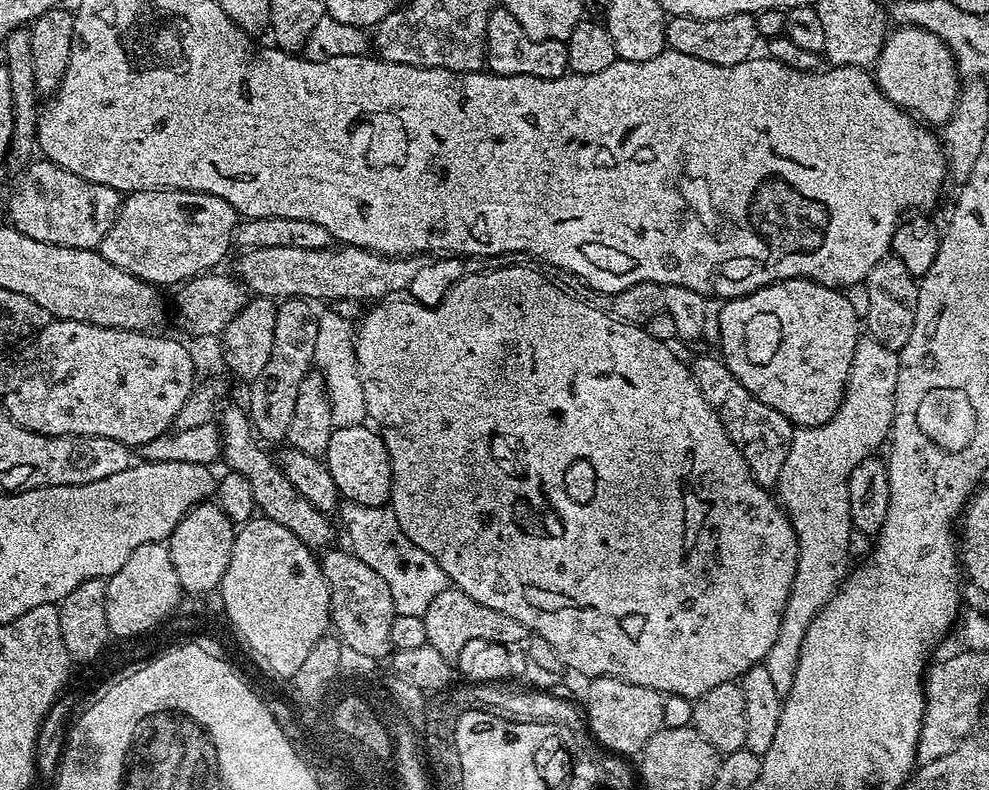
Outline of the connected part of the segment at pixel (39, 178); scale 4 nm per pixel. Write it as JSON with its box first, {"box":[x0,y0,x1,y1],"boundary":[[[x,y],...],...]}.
{"box":[8,158,122,250],"boundary":[[[47,158],[33,159],[19,173],[16,189],[8,200],[11,227],[26,238],[46,242],[50,246],[66,246],[78,250],[99,249],[102,238],[116,221],[122,203],[121,193],[110,186],[90,182],[78,174],[70,174]]]}

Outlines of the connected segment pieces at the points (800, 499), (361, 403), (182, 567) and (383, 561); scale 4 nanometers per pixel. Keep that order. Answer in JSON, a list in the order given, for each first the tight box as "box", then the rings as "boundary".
[{"box":[763,338,900,694],"boundary":[[[862,338],[856,343],[854,362],[850,366],[848,381],[844,387],[844,397],[830,422],[822,426],[809,428],[797,427],[792,434],[790,454],[786,454],[786,463],[782,465],[782,474],[778,474],[775,491],[784,509],[798,542],[798,558],[796,573],[786,602],[786,610],[782,614],[782,626],[778,630],[778,638],[774,638],[774,646],[770,646],[767,660],[763,661],[766,670],[770,670],[770,679],[781,694],[786,694],[794,682],[794,670],[798,666],[798,654],[802,650],[804,631],[810,622],[822,610],[836,589],[840,587],[849,571],[850,545],[852,543],[852,519],[850,518],[850,498],[848,497],[848,479],[850,470],[858,466],[867,456],[877,451],[880,443],[889,439],[892,431],[892,420],[896,417],[896,383],[898,382],[898,366],[900,357],[897,352],[882,346],[871,338]]]},{"box":[314,312,368,428],"boundary":[[[320,312],[318,316],[318,342],[314,346],[315,367],[324,376],[328,387],[330,410],[333,412],[335,427],[349,428],[364,424],[368,420],[366,394],[362,390],[362,378],[356,364],[356,341],[354,324],[336,312]]]},{"box":[166,502,236,594],"boundary":[[[215,502],[196,504],[180,519],[166,543],[170,562],[174,562],[174,574],[178,574],[178,582],[185,593],[199,594],[219,589],[226,566],[230,566],[235,537],[236,528],[232,520],[222,514]]]},{"box":[338,503,450,617],"boundary":[[[345,503],[339,509],[338,516],[344,519],[344,528],[348,531],[349,542],[352,543],[349,544],[350,551],[362,558],[362,562],[366,562],[366,566],[370,566],[370,570],[378,573],[385,580],[386,586],[390,586],[397,616],[414,614],[424,617],[430,602],[434,602],[434,598],[438,598],[438,594],[442,594],[442,590],[450,586],[446,570],[442,570],[442,566],[438,566],[438,562],[434,562],[434,558],[430,558],[426,550],[414,546],[414,542],[406,538],[391,507]]]}]

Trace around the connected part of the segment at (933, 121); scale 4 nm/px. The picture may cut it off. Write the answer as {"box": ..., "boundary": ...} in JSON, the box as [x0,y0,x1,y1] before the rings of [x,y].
{"box":[874,26,962,126],"boundary":[[[896,26],[885,35],[884,45],[874,65],[876,85],[890,102],[907,110],[928,126],[943,126],[954,114],[962,87],[956,59],[944,40],[928,30]]]}

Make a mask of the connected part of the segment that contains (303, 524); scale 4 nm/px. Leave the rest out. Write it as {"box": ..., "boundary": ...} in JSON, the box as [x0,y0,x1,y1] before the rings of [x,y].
{"box":[218,407,333,549],"boundary":[[[243,407],[226,408],[218,416],[218,427],[222,433],[222,460],[228,463],[227,467],[231,471],[248,479],[259,515],[263,519],[278,522],[278,526],[286,526],[286,530],[290,530],[290,534],[294,534],[307,548],[327,549],[333,543],[332,524],[328,521],[331,519],[312,506],[306,498],[302,498],[302,494],[290,486],[290,478],[286,478],[279,463],[263,452],[265,449],[248,419],[247,411]]]}

